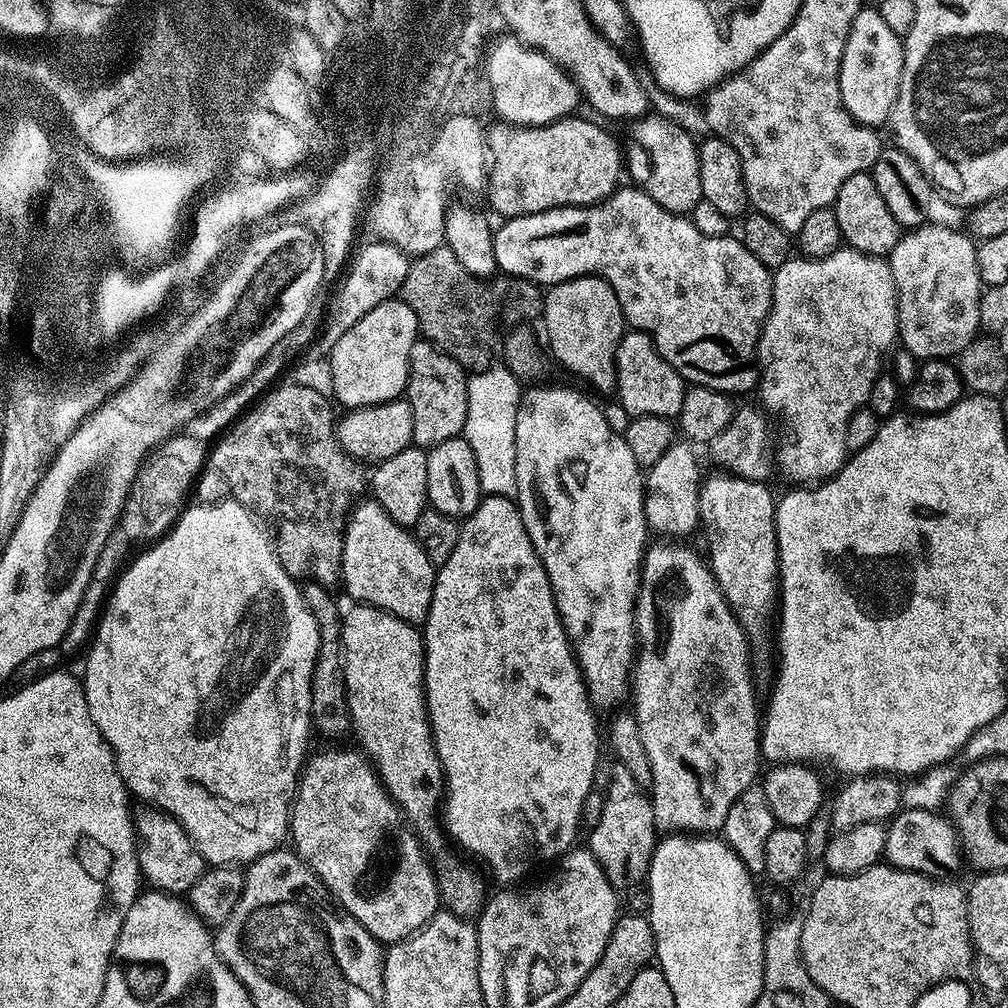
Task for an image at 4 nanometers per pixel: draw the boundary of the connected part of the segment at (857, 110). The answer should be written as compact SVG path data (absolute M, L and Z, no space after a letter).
M861 7L860 12L854 18L850 26L850 34L846 38L846 50L842 54L842 66L840 67L840 93L846 110L856 120L856 123L865 126L882 126L888 124L888 116L896 105L900 79L902 78L902 66L904 65L904 42L894 30L886 27L886 21L882 19L879 7Z

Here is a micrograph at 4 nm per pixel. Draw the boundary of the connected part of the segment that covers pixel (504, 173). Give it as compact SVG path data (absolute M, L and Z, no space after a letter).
M565 118L556 120L552 124L543 124L537 128L521 128L518 124L505 124L496 122L493 128L489 127L486 132L486 140L490 145L490 171L486 176L486 185L488 184L488 200L492 203L494 211L500 215L500 218L511 218L513 216L529 216L535 212L545 212L551 208L583 208L586 204L599 204L607 196L611 196L617 188L621 187L620 171L624 168L624 160L620 157L620 144L604 128L599 128L595 124L597 121L576 120L577 118Z

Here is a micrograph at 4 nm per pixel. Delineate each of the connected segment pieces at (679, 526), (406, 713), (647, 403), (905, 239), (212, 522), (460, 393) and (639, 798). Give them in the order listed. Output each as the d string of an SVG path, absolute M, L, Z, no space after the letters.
M673 442L672 445L654 466L646 469L644 478L644 521L648 523L649 529L660 538L688 538L692 531L697 531L700 524L700 464L696 461L697 449L691 443Z
M353 603L352 609L345 611L340 626L340 646L344 657L344 681L348 687L348 709L352 715L352 732L360 739L359 747L365 756L372 762L376 773L380 775L380 782L390 794L390 798L400 809L403 819L414 829L417 837L425 845L432 844L439 836L442 836L438 827L438 805L442 800L442 789L444 786L444 770L436 753L436 747L432 741L432 728L428 725L428 705L424 703L424 637L421 629L415 624L407 624L406 621L375 608L373 604Z
M635 330L625 331L616 351L616 392L627 415L679 417L685 391L685 380L660 357L651 336Z
M925 222L901 235L900 241L894 246L890 263L892 277L896 283L896 330L903 351L917 361L956 358L969 343L977 339L981 331L982 281L978 274L976 249L977 245L971 235L963 236L956 228L947 228L944 224L931 222Z
M225 498L221 504L200 504L197 508L191 506L185 507L180 517L168 529L167 533L155 541L151 546L145 547L140 557L133 559L119 573L114 587L103 606L102 615L94 628L94 635L90 640L90 647L87 649L88 661L84 664L84 676L82 683L84 685L84 697L90 706L90 718L94 718L94 726L102 734L102 738L112 747L112 753L116 755L116 765L120 771L120 777L124 780L129 793L140 800L145 800L145 805L151 806L159 811L165 812L166 815L174 817L179 824L186 830L186 834L194 842L194 846L200 851L205 861L212 866L247 866L252 861L257 860L262 854L277 851L280 844L285 843L286 837L290 832L290 821L292 818L292 802L296 799L296 785L300 783L300 774L302 765L306 759L308 748L308 732L312 728L312 711L310 710L310 682L312 681L312 671L316 665L316 655L320 653L320 631L316 625L314 614L304 604L304 598L297 581L286 574L286 570L278 562L276 549L272 547L265 529L261 527L255 516L246 511L243 506L236 500Z
M423 338L417 339L408 355L406 399L414 414L415 447L427 450L463 433L468 409L468 376L454 358Z
M622 763L615 765L608 789L604 792L604 805L600 817L588 836L586 847L599 862L604 877L617 890L631 890L645 883L652 852L658 843L658 829L654 822L654 810L649 793L634 782L630 770Z

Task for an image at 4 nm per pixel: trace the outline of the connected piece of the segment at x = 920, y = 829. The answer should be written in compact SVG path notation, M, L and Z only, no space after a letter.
M908 806L897 812L887 825L884 834L883 859L894 868L940 878L948 874L944 872L958 871L960 860L962 864L960 837L947 815L937 814L926 808Z

